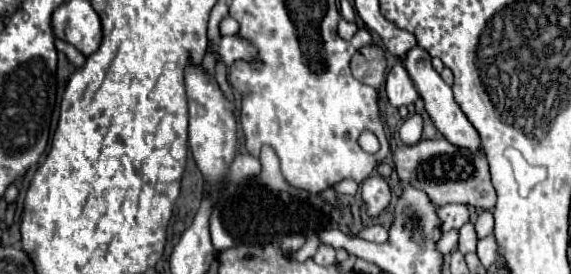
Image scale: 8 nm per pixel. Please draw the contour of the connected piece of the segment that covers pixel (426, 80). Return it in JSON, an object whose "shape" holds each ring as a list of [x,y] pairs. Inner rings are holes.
{"shape":[[[416,46],[416,48],[410,50],[410,54],[406,56],[404,66],[406,66],[410,78],[414,80],[414,84],[416,84],[416,88],[418,88],[422,100],[424,100],[424,106],[426,106],[428,116],[432,118],[434,126],[442,132],[442,136],[444,136],[450,144],[454,144],[454,146],[458,146],[458,148],[464,148],[464,150],[472,150],[474,156],[480,156],[480,154],[482,154],[482,150],[480,150],[480,136],[478,136],[476,128],[468,122],[468,118],[462,114],[460,106],[454,102],[452,88],[450,88],[450,86],[440,78],[440,74],[432,68],[432,64],[430,64],[430,54],[426,54],[426,50],[422,50],[422,48]]]}

